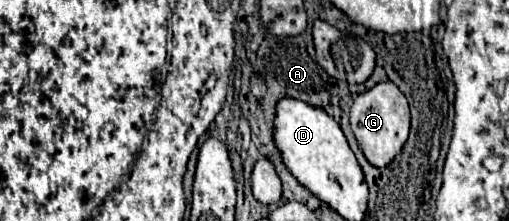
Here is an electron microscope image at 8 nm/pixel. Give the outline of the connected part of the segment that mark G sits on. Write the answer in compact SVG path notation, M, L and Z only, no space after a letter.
M381 82L359 94L351 106L351 128L359 148L373 166L387 166L403 148L409 136L409 104L393 82Z

